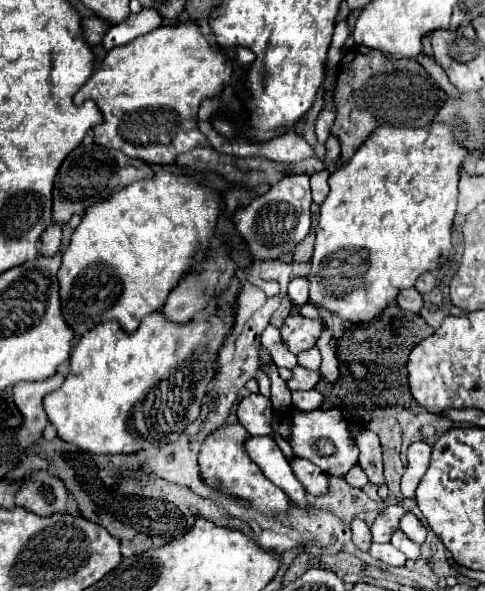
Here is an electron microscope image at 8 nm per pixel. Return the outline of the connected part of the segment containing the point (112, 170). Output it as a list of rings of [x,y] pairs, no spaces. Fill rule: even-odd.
[[[85,136],[83,142],[67,154],[53,180],[53,222],[65,224],[73,214],[85,214],[85,208],[107,200],[109,192],[117,192],[145,178],[153,178],[153,170],[145,162],[129,158],[119,150],[99,146],[91,136]]]

